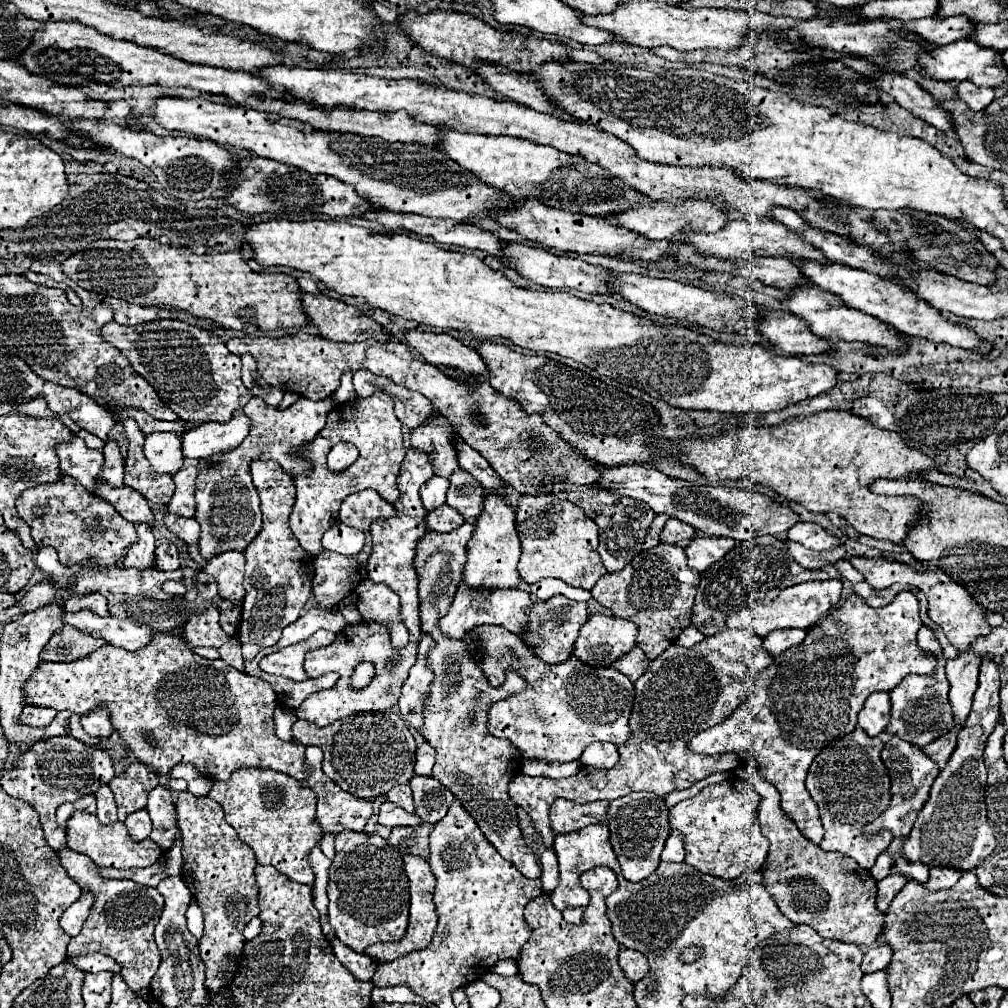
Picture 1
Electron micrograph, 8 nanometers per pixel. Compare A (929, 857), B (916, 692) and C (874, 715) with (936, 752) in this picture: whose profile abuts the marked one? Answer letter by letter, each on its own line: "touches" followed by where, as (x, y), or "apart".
A: touches (953, 750)
B: touches (938, 737)
C: apart

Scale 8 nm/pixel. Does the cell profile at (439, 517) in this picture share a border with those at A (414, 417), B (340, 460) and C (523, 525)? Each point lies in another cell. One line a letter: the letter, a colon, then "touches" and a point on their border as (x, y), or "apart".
A: apart
B: apart
C: apart

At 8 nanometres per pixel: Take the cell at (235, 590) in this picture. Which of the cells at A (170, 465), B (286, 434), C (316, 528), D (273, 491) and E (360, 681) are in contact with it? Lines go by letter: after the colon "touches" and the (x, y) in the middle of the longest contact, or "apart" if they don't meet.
A: apart
B: touches (217, 554)
C: apart
D: touches (243, 576)
E: apart

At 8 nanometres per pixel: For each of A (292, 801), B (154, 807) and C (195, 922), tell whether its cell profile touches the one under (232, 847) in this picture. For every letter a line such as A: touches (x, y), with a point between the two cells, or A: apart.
A: touches (233, 828)
B: touches (177, 820)
C: touches (203, 916)

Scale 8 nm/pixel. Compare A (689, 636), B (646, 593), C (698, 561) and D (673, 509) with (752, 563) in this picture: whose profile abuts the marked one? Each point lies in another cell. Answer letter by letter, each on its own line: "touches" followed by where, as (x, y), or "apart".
A: touches (699, 630)
B: touches (694, 599)
C: touches (720, 559)
D: touches (759, 536)

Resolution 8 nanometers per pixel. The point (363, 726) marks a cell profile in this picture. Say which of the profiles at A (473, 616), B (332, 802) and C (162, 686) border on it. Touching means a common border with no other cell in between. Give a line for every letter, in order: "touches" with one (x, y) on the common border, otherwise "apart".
A: apart
B: touches (332, 779)
C: touches (299, 741)

